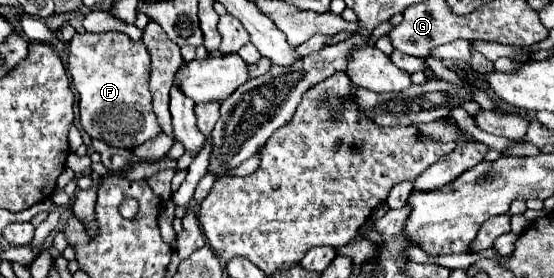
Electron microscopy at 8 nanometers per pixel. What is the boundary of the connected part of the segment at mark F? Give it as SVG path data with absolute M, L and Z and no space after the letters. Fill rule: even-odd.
M78 33L68 45L68 71L80 95L80 123L92 137L110 147L134 149L158 137L160 125L152 111L148 91L150 53L142 41L132 41L126 33Z

